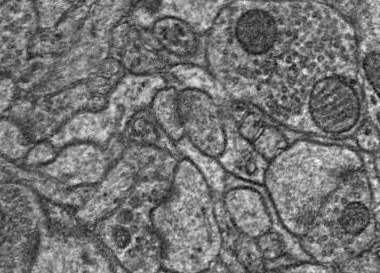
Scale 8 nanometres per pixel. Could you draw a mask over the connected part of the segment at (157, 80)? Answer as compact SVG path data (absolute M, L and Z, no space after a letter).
M125 71L107 96L107 104L101 111L91 112L84 109L77 112L46 141L56 151L60 151L70 144L80 142L90 142L100 147L105 147L112 136L124 135L132 116L141 109L150 107L157 92L167 87L167 82L162 73L134 74Z

